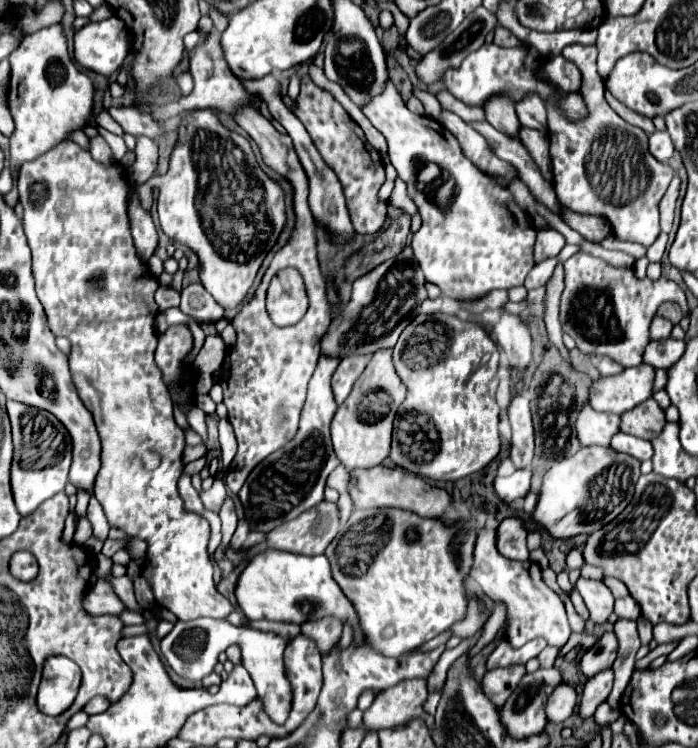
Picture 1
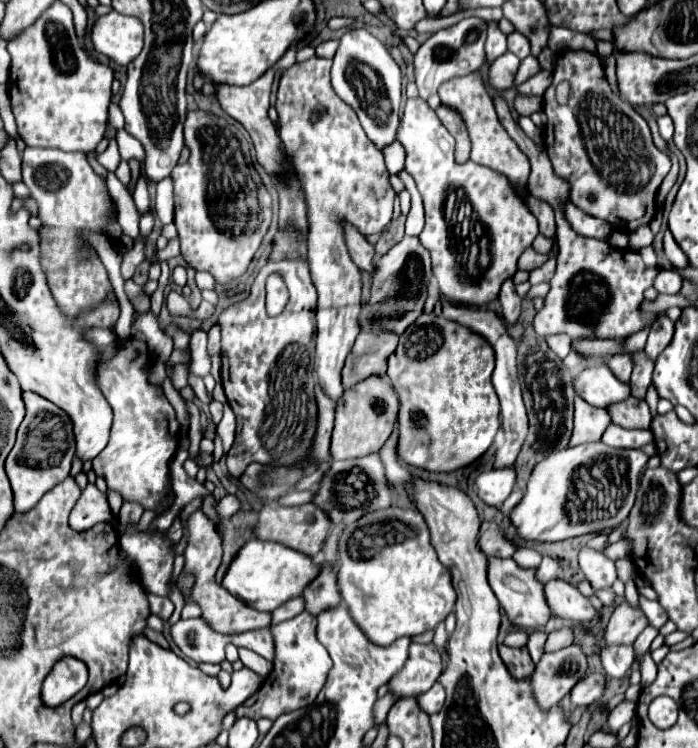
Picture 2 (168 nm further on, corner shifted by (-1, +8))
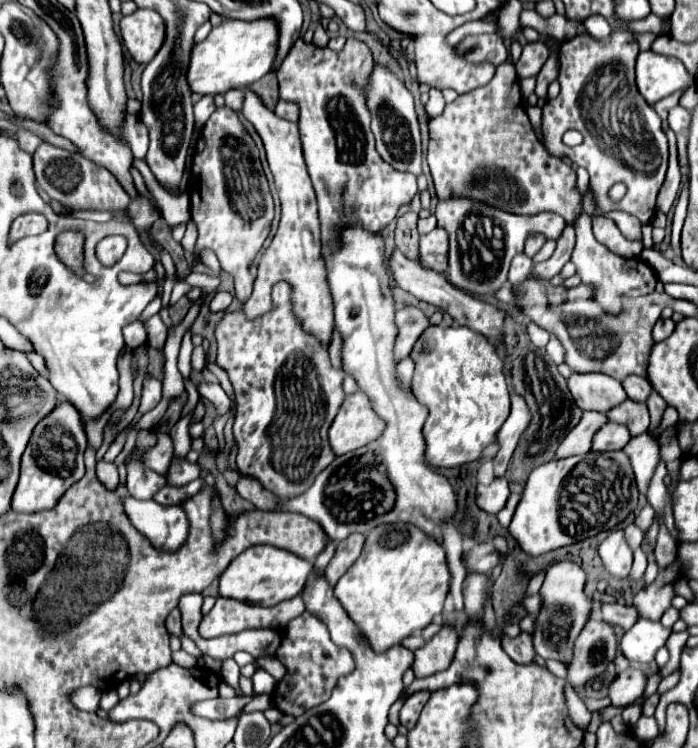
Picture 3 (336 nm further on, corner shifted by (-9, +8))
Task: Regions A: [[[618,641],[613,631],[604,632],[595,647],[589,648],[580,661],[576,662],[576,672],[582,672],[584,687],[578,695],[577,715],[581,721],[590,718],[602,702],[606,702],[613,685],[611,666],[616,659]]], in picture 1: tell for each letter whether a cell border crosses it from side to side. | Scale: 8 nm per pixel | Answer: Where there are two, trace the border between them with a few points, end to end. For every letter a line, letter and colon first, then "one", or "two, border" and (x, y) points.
A: two, border (610, 668), (608, 667), (592, 677), (584, 679)

